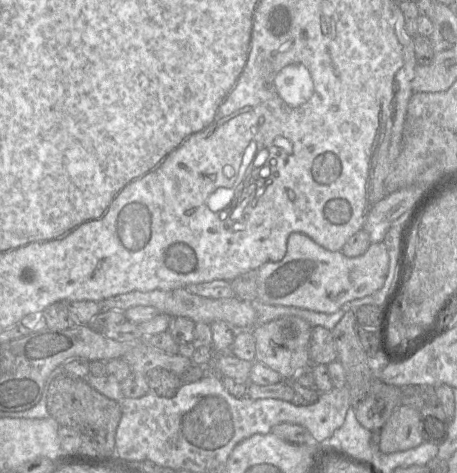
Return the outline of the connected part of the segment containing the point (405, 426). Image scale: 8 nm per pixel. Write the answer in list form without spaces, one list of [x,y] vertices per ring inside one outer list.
[[[399,406],[381,428],[379,449],[385,454],[416,448],[424,442],[420,410]]]

